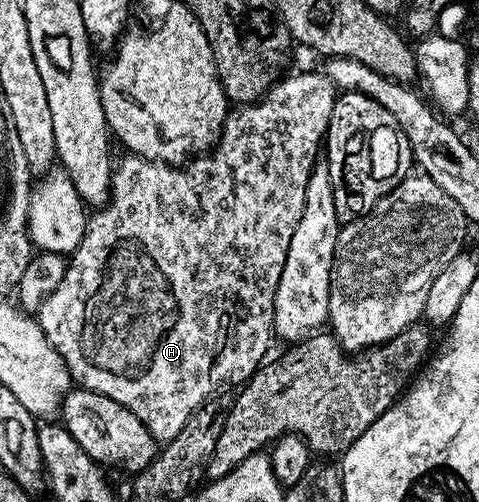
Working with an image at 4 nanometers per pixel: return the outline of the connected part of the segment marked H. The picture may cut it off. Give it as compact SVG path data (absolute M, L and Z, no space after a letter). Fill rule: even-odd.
M326 72L299 73L296 77L285 77L272 85L267 95L252 105L239 105L236 113L235 110L228 112L213 148L180 166L164 165L161 161L150 161L134 155L124 156L124 161L114 166L111 195L107 204L90 214L85 235L74 253L70 254L65 279L57 283L57 291L39 302L37 320L41 331L67 364L72 378L82 388L109 395L109 399L117 399L117 403L129 407L129 411L133 411L133 415L145 423L156 442L172 441L177 431L185 427L192 413L214 394L211 392L218 385L223 385L226 381L246 382L264 364L266 357L263 356L273 342L277 283L285 267L285 255L289 255L289 239L293 239L293 231L297 231L297 223L301 223L301 211L305 211L305 189L309 187L311 170L317 164L315 156L318 153L320 156L321 146L327 136L337 96L335 84Z

